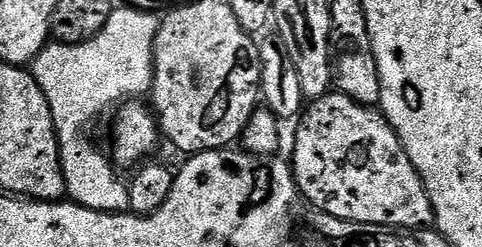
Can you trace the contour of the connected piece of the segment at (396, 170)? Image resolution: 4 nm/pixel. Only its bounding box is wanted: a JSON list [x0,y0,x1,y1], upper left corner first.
[290,93,433,229]

